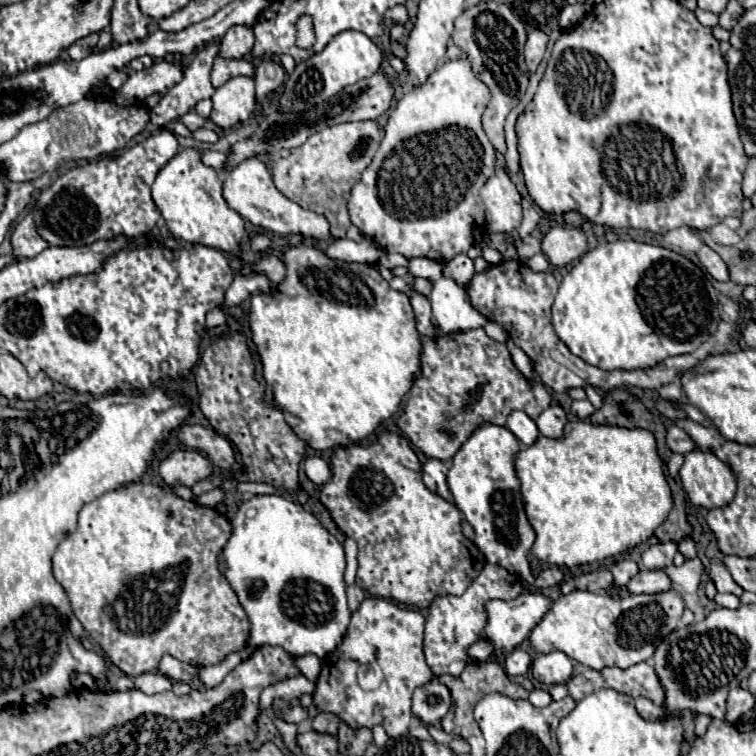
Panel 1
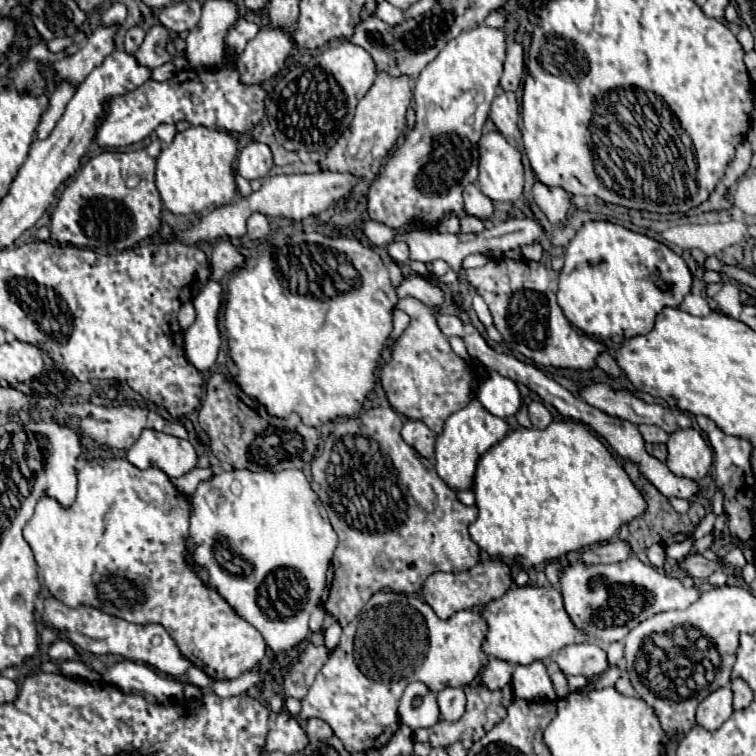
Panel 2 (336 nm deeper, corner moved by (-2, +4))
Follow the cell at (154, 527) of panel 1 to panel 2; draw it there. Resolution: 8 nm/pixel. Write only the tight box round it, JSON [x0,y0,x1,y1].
[24,457,266,679]

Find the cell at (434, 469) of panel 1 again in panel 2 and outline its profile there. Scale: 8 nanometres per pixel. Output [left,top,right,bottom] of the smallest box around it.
[402,419,436,457]

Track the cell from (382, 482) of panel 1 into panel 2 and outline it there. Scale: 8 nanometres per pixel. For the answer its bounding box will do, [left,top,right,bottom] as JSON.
[312,407,480,627]

